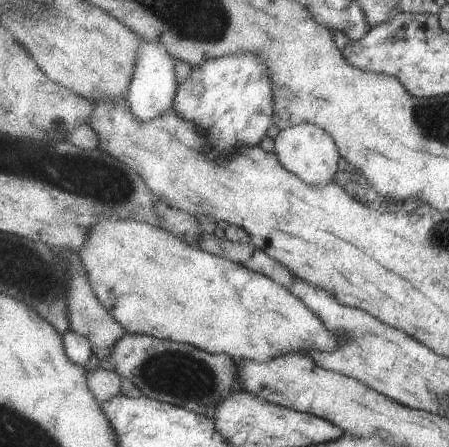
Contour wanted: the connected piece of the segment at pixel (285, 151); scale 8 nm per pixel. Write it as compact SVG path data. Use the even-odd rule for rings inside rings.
M298 124L292 128L286 128L279 132L274 140L273 151L281 159L281 163L292 174L297 174L304 182L310 186L326 186L334 182L333 178L338 172L338 162L340 162L340 152L334 142L334 138L322 130L320 126L312 124Z

